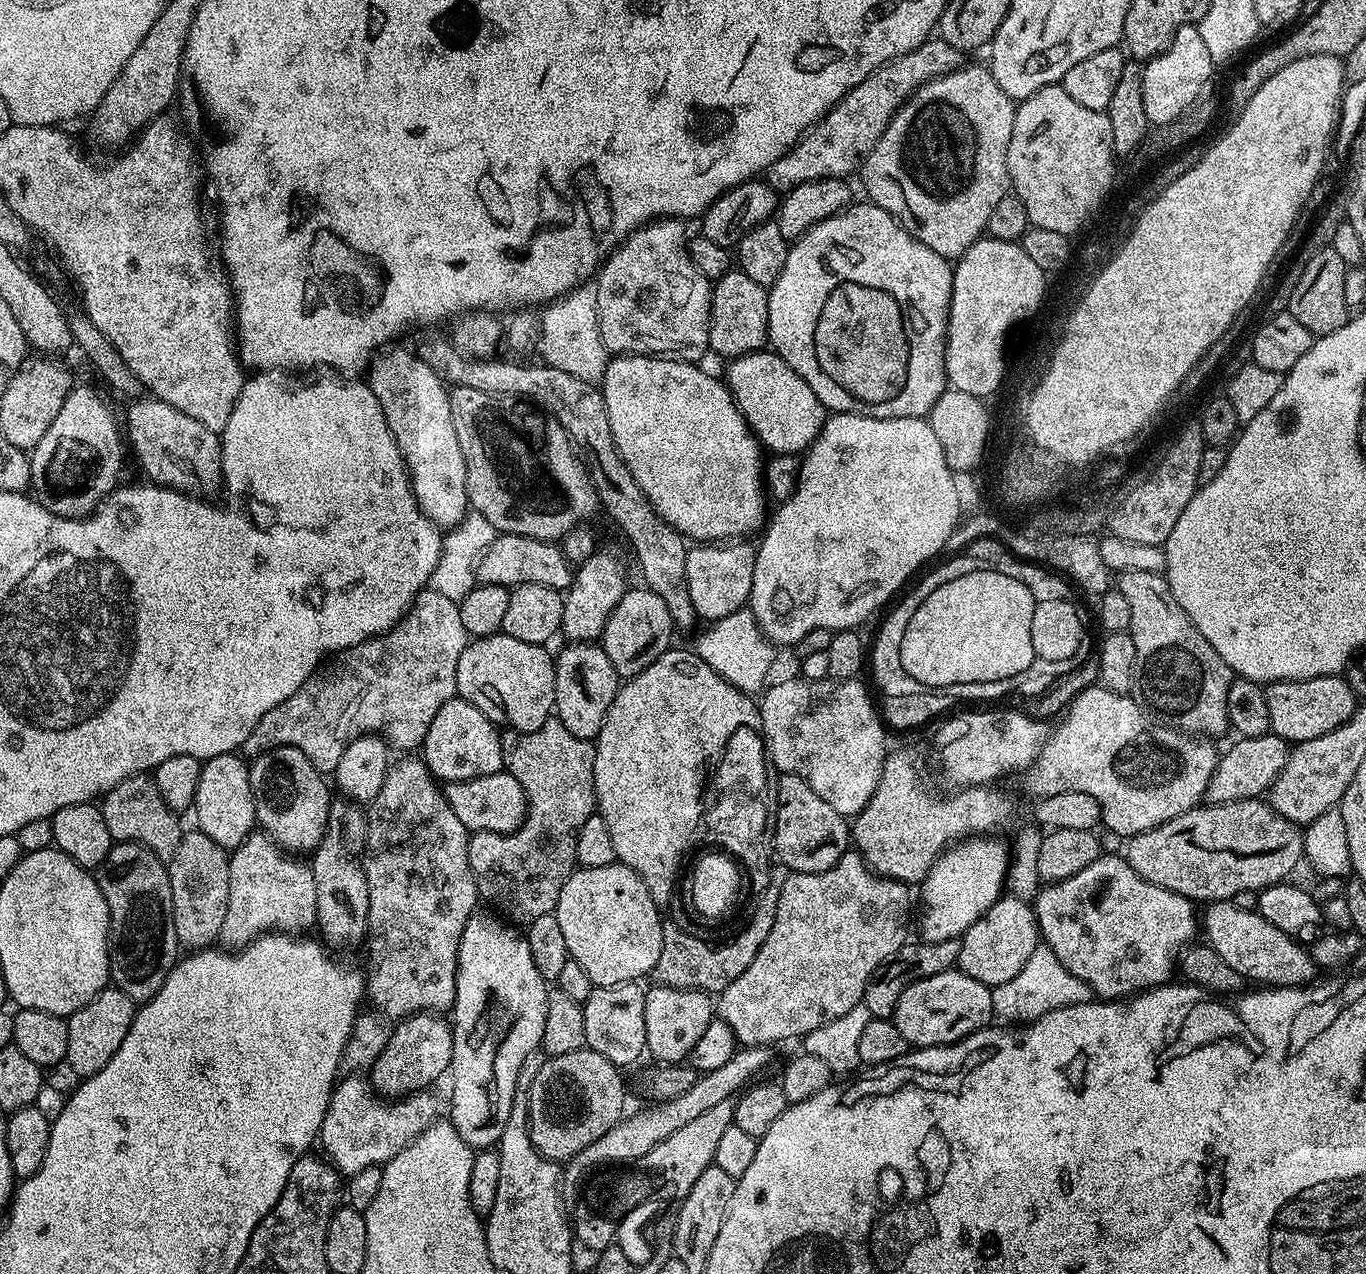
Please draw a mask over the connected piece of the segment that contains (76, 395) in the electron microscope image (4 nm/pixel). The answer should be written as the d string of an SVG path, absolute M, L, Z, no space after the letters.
M73 387L58 416L51 422L50 428L43 434L41 441L31 449L31 491L35 499L39 500L45 508L50 508L57 516L69 518L83 518L93 512L104 499L100 490L111 492L117 487L120 476L120 463L124 460L126 448L122 442L122 428L116 425L116 416L112 408L92 388Z

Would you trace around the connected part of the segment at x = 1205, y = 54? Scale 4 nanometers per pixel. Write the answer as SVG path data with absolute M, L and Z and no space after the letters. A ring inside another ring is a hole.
M1187 24L1179 28L1168 43L1168 49L1147 61L1140 74L1142 106L1146 106L1149 125L1168 124L1178 118L1178 114L1182 114L1182 110L1186 110L1186 106L1194 102L1198 90L1202 90L1202 86L1213 79L1212 71L1214 65L1210 50L1206 50L1206 42L1202 42L1199 27L1196 24Z

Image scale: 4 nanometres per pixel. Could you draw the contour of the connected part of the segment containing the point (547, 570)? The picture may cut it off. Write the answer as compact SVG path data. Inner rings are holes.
M500 534L480 555L476 578L481 584L500 584L509 590L518 587L519 584L541 584L557 590L566 590L572 585L574 568L564 557L559 543L539 540L533 536Z

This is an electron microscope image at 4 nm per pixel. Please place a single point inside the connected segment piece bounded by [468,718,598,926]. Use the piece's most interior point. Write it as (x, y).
(521, 873)

